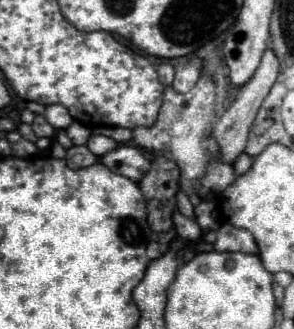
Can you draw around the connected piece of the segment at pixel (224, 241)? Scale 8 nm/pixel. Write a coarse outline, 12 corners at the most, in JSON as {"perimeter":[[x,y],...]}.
{"perimeter":[[230,223],[218,229],[216,251],[258,253],[246,229]]}

